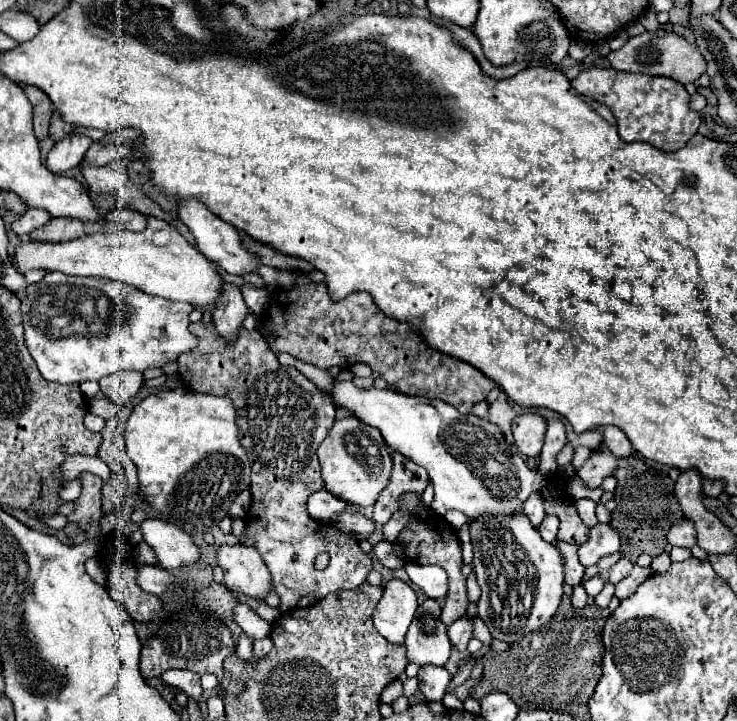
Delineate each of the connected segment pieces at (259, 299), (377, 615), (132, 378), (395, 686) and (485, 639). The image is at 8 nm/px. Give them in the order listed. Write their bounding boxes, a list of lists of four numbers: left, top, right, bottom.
[[243,284,269,316],[373,578,417,644],[99,370,143,406],[381,680,403,704],[471,618,493,644]]

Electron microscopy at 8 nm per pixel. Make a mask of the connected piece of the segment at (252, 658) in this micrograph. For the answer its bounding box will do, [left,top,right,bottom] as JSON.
[237,634,261,662]

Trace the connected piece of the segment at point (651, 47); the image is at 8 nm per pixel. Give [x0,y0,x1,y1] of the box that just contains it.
[609,32,707,84]

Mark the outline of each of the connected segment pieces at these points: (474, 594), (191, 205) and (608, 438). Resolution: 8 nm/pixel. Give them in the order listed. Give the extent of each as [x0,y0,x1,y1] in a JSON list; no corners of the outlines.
[[466,572,481,603],[179,200,261,274],[603,426,633,458]]

